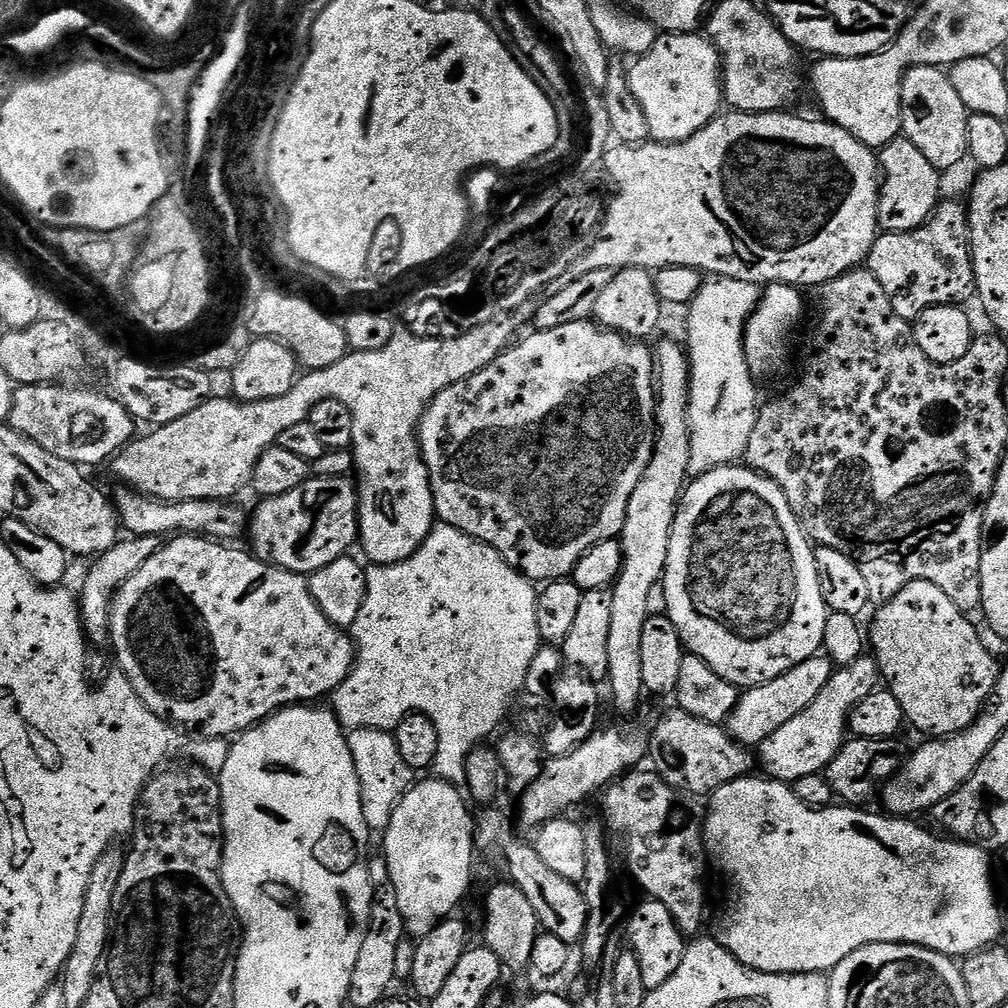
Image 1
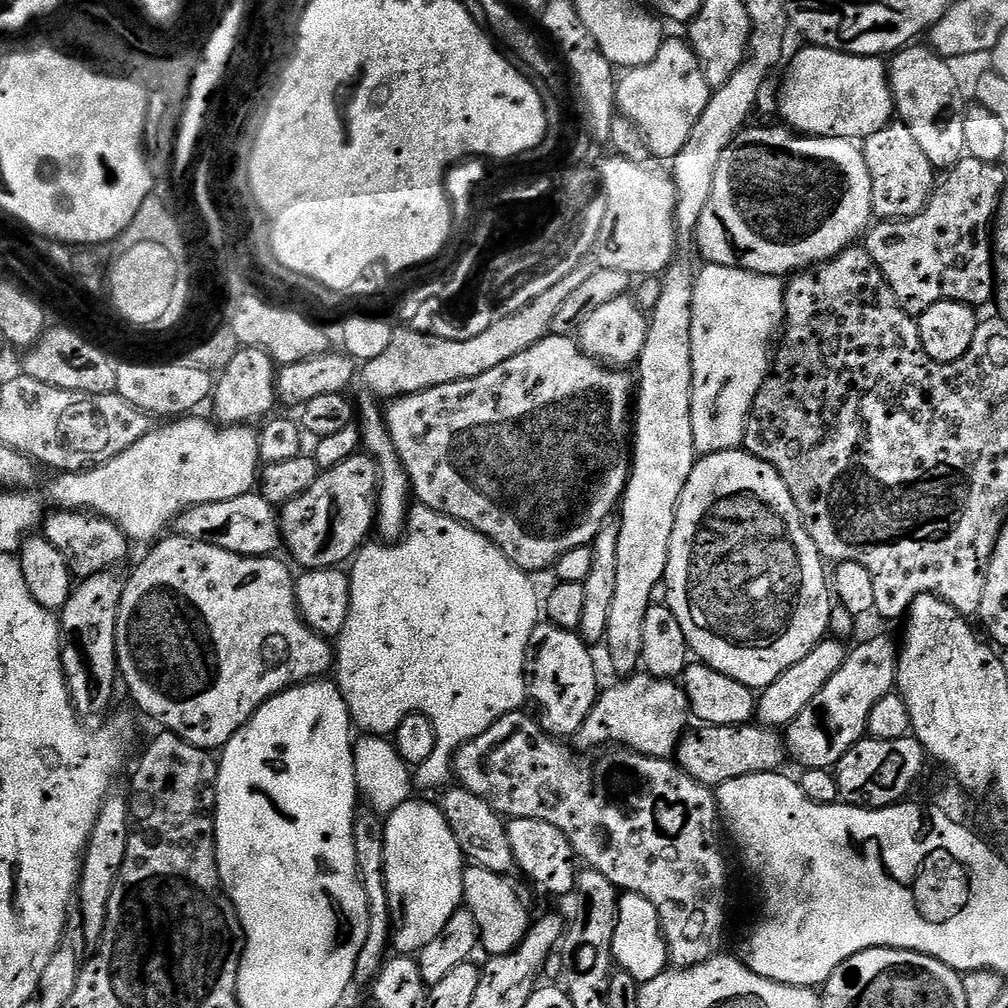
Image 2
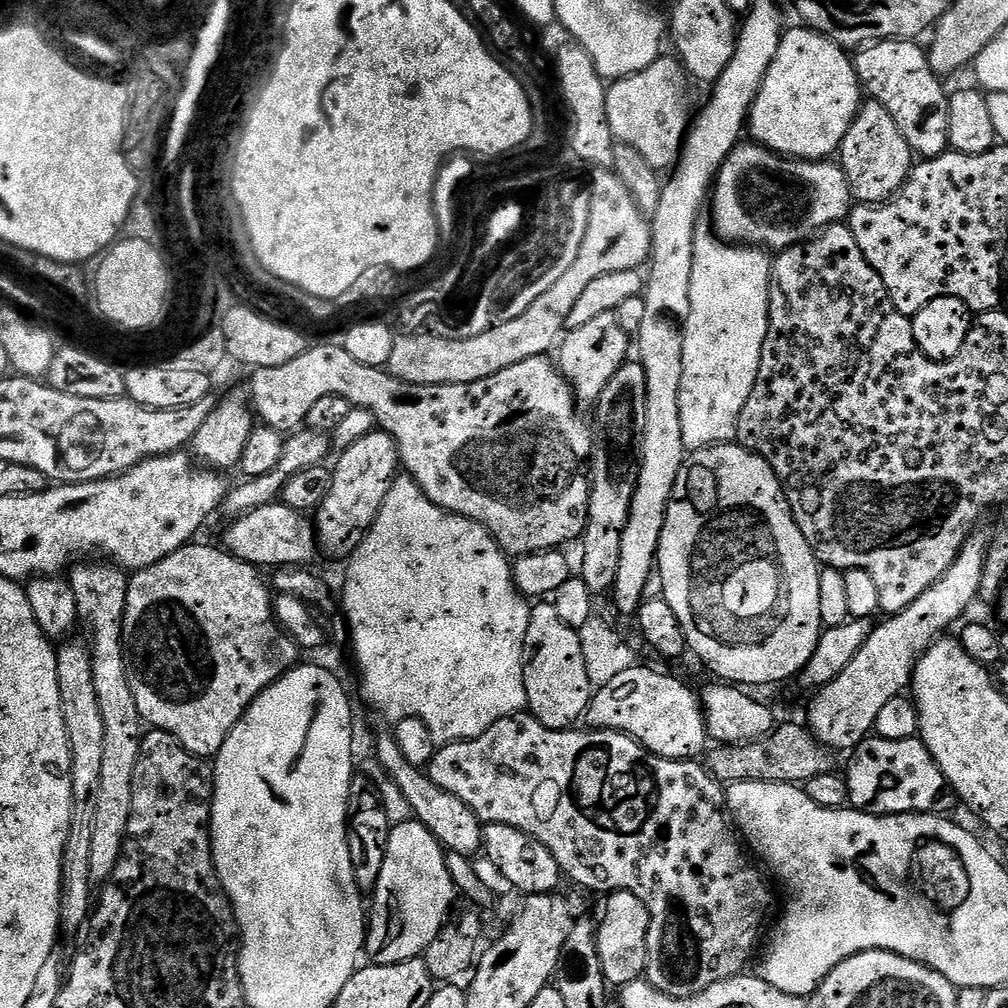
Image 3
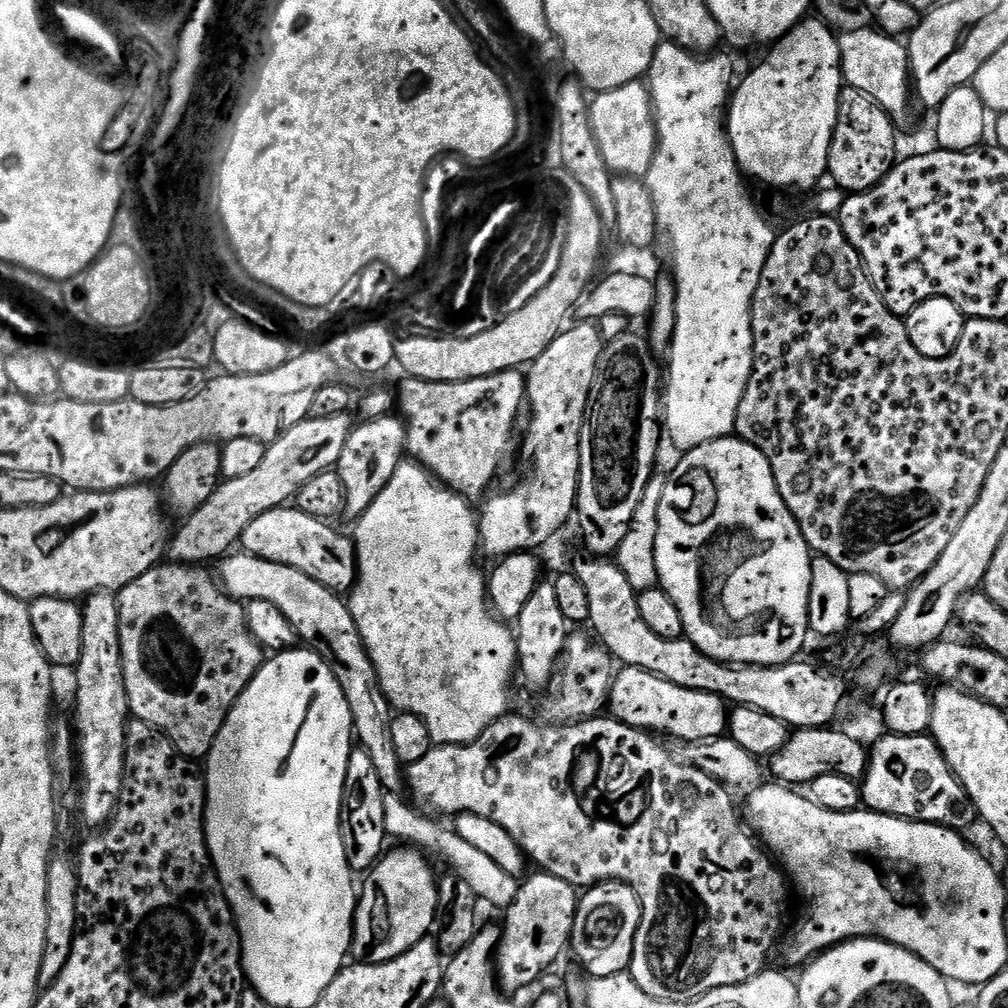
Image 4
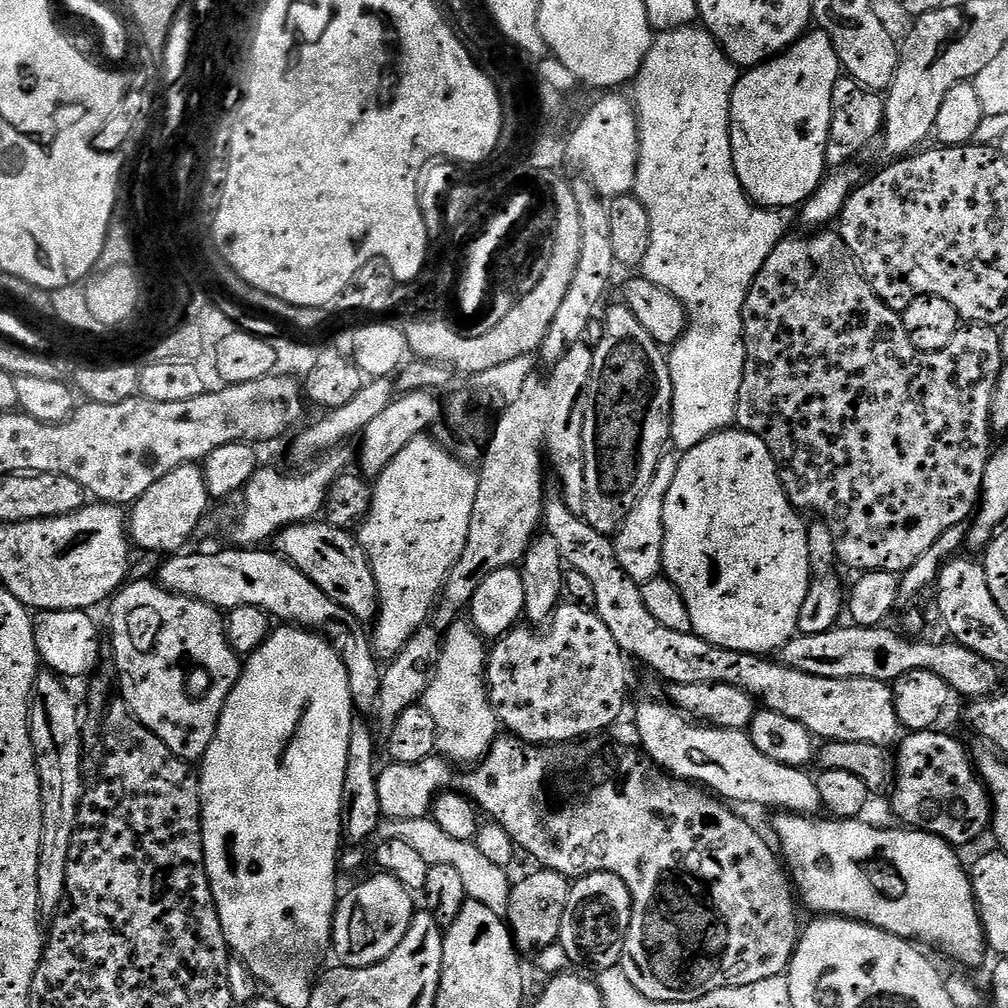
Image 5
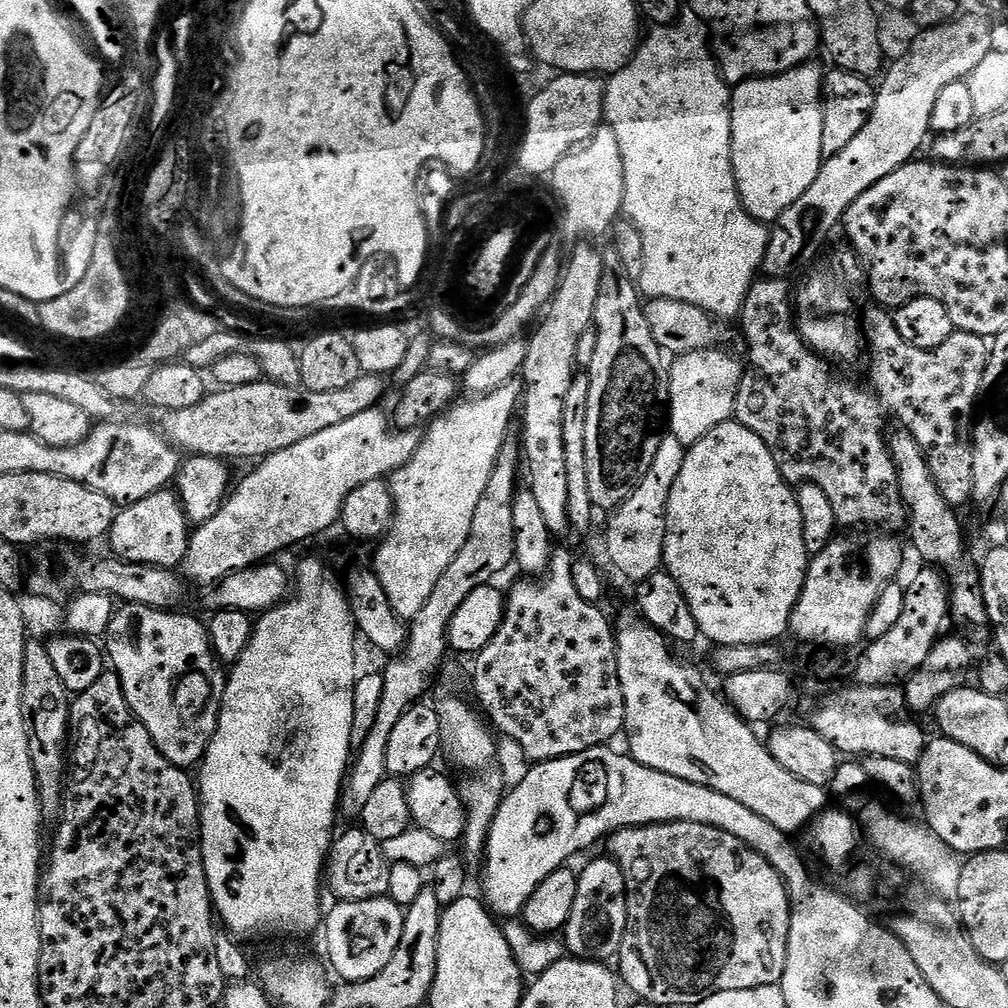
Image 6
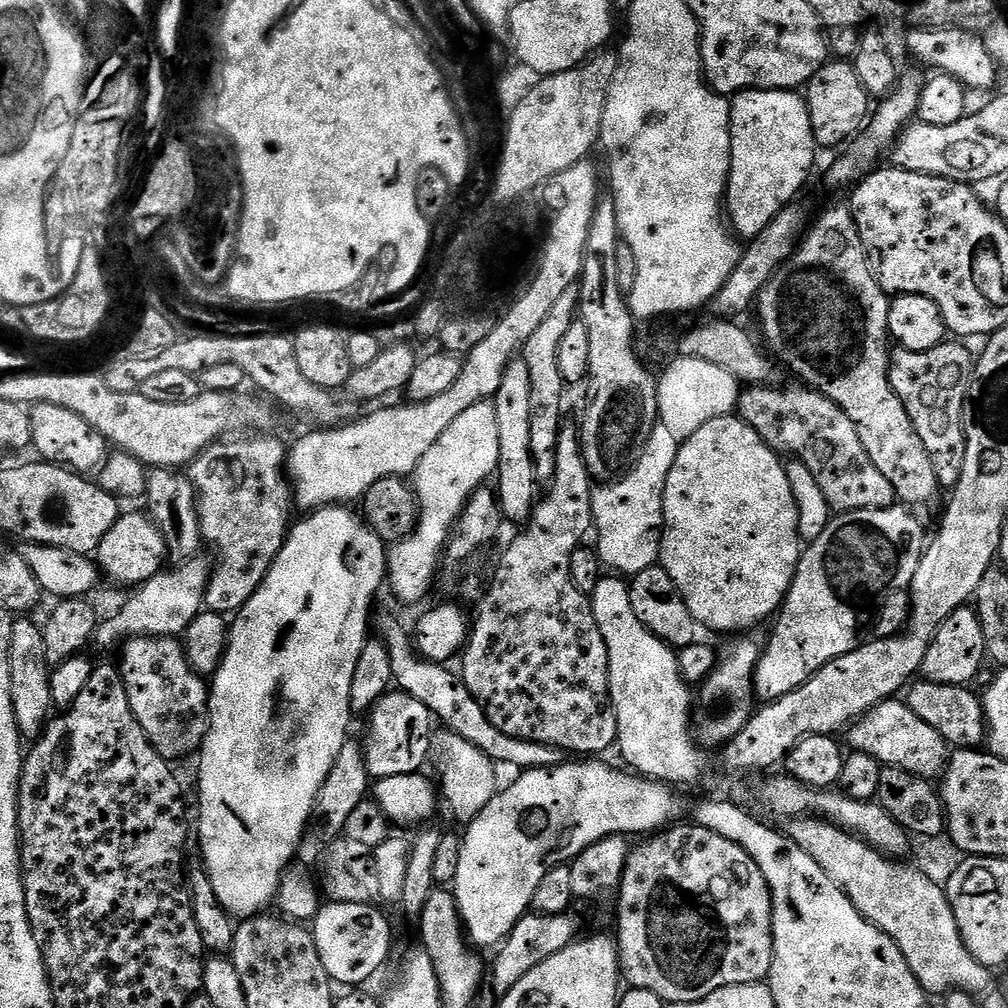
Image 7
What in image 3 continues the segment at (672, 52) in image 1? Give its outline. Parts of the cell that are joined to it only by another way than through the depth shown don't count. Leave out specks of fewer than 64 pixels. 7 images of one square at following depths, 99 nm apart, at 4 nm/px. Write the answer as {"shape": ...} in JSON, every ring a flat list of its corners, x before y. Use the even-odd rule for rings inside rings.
{"shape":[[679,59,655,60,646,70,617,80,608,88,606,118,613,137,630,146,657,170,671,169,679,161,680,149,690,127,688,100,684,97,686,73]]}

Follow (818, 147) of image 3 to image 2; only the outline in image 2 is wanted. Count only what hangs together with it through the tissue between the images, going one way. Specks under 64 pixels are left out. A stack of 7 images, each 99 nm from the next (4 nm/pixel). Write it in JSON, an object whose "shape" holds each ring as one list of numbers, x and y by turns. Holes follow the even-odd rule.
{"shape":[[804,46,788,68,788,84,780,88,780,116,785,125,806,136,837,136,843,140,862,142,870,134,878,134,890,123,887,112,893,111,892,89,888,87,886,64,875,56,851,56,829,48]]}

